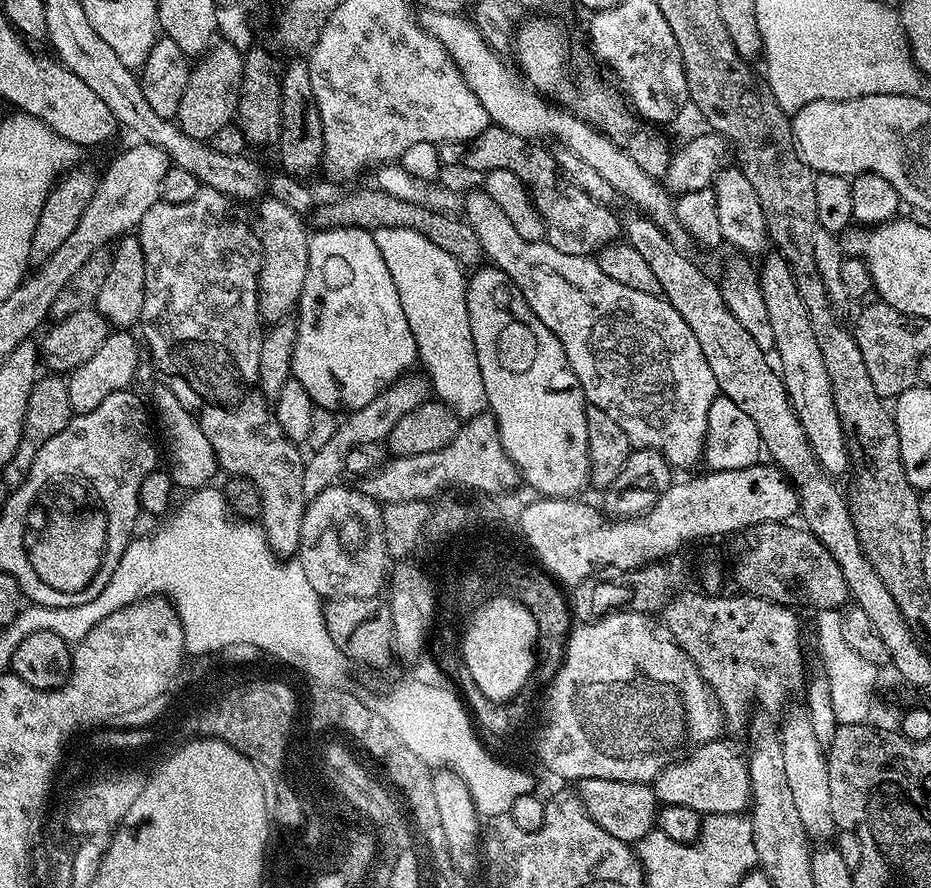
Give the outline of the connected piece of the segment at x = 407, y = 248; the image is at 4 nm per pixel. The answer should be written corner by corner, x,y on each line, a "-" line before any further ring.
386,226
375,229
374,235
378,242
378,251
386,261
386,270
390,270
390,278
394,278
398,298
402,301
402,311
406,314
406,322
410,322
410,334
414,334
419,363
424,363
423,371
426,373
431,395
447,404
448,408
461,418
485,415
488,399
486,385
482,383
482,370
478,370
478,354
466,306
468,281
465,269
457,260
450,258
450,254
446,254
442,246
434,246
430,238
413,228

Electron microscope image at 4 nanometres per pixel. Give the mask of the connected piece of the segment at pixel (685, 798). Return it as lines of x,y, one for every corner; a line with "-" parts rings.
724,738
693,747
688,754
685,760
680,758
669,764
651,781
654,794
661,805
690,806
690,810
699,812
701,817
734,815
743,813
749,807
752,787
745,757
740,757

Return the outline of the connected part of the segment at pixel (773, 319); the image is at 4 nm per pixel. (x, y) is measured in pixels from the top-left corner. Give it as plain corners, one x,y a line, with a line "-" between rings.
772,250
763,260
764,265
759,265
758,268
762,302
766,302
770,326
774,329
774,352
775,355
780,355
778,366
782,371
788,401
791,402
796,417
802,422
802,430
806,430
806,438
816,456
817,464
829,477
837,478
836,476
842,475
844,471
847,473
850,468
848,441
844,439
838,410
834,410
834,394
830,378
826,374
822,350
818,350
818,338
814,338
810,314
806,306
802,306
802,298
798,295
798,286
794,286
794,274
790,274
790,266
786,266
786,258
782,258
778,251

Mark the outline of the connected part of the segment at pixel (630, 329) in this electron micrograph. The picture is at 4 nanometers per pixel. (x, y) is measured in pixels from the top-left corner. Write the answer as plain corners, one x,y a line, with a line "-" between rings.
483,190
463,197
462,216
474,234
478,234
485,257
511,278
532,313
556,335
558,342
562,342
562,350
566,350
570,370
574,370
582,386
585,401
614,418
633,449
652,448
662,453
676,470
699,465
704,455
706,418
720,387
714,382
714,370
710,370
710,362
706,362
706,354
702,354
694,330
686,326
686,318
682,318
663,295
642,294
642,290
614,282
591,255
575,256
544,238
538,241
522,238
490,194

